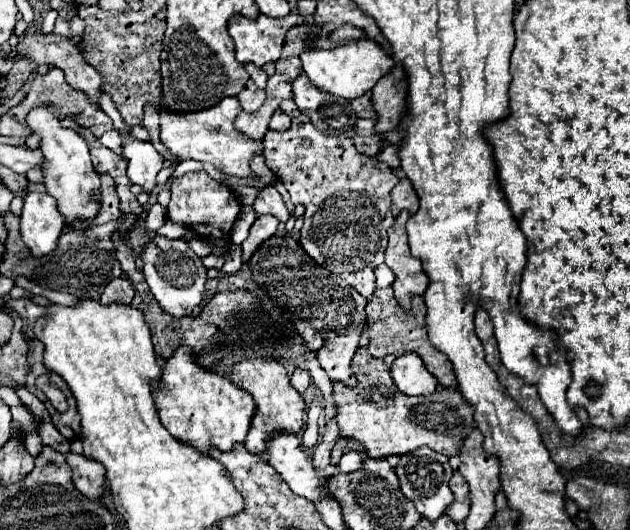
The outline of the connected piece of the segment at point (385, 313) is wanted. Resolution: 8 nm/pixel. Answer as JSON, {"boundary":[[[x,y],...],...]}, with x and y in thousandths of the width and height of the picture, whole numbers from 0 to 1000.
{"boundary":[[[622,542],[597,545],[594,557],[590,557],[590,564],[581,575],[581,594],[584,594],[581,625],[587,632],[587,647],[584,647],[581,658],[594,674],[613,674],[616,666],[638,670],[638,666],[648,666],[648,662],[660,662],[670,674],[670,681],[679,692],[679,700],[686,700],[692,708],[692,715],[695,715],[698,726],[705,726],[705,730],[724,730],[724,711],[721,711],[721,700],[717,700],[717,685],[708,677],[708,670],[702,670],[679,643],[676,617],[673,617],[673,591],[676,591],[676,579],[673,579],[673,564],[670,560],[654,560],[654,583],[641,587],[629,572],[629,564],[622,557]]]}

